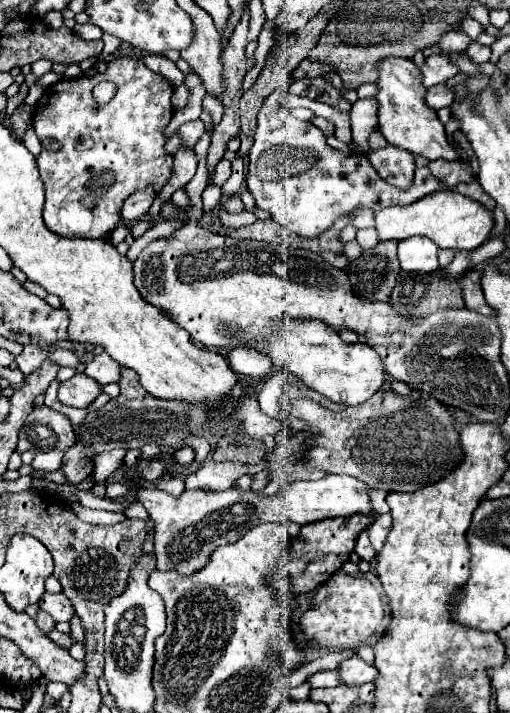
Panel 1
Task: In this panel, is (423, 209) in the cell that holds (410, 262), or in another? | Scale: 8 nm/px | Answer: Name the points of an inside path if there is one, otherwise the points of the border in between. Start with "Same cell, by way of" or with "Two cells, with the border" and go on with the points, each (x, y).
Two cells, with the border (397, 242), (400, 242), (400, 240), (407, 240), (408, 238), (421, 236), (433, 240), (437, 244), (437, 247), (439, 247), (439, 249)

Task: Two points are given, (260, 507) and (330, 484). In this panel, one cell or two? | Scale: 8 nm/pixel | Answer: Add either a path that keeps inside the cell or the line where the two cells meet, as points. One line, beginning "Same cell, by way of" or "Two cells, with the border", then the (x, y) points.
Same cell, by way of (295, 494)

